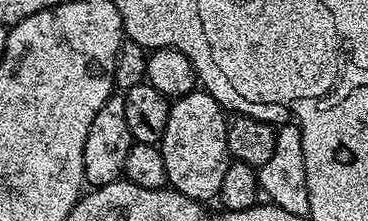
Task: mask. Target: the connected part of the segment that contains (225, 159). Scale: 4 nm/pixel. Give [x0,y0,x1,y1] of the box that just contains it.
[160,89,232,201]

